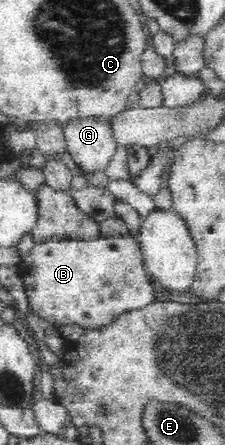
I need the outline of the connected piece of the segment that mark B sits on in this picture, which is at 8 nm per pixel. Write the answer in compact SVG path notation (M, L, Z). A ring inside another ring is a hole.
M129 232L127 235L107 235L100 236L96 239L77 239L73 237L57 237L57 235L51 235L42 241L36 242L27 253L27 256L23 258L18 264L19 275L25 282L26 286L26 295L28 297L29 308L33 310L34 314L37 314L39 317L47 320L53 326L61 326L61 324L77 324L83 328L95 328L103 326L105 323L108 323L116 314L119 314L121 311L126 310L135 310L143 308L144 306L149 306L153 302L157 302L161 298L161 291L165 293L165 290L161 290L157 284L155 284L149 271L145 268L144 260L142 259L142 252L140 251L140 244L138 239L135 238L135 234Z

